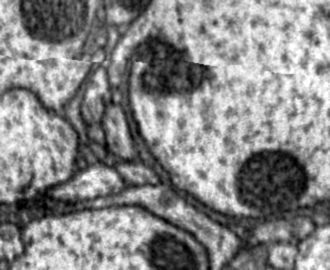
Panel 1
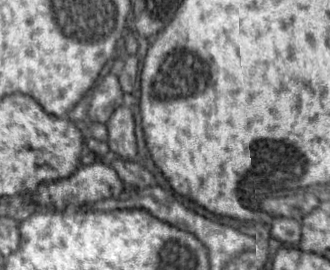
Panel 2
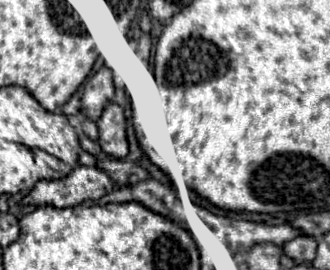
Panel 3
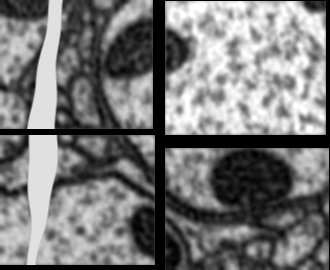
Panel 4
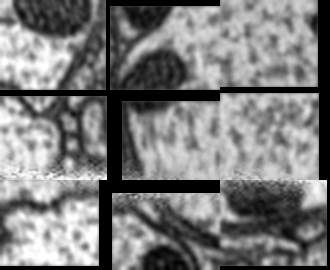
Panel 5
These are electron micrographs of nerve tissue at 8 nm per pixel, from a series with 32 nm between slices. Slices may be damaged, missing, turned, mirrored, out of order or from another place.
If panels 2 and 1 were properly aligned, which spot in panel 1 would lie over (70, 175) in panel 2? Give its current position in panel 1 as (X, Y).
(67, 180)

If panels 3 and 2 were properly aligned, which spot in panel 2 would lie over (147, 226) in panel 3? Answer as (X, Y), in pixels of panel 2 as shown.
(153, 232)

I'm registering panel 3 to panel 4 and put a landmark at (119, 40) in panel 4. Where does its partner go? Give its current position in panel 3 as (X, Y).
(174, 52)

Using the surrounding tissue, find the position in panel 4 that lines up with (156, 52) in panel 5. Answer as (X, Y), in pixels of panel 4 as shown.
(139, 22)

